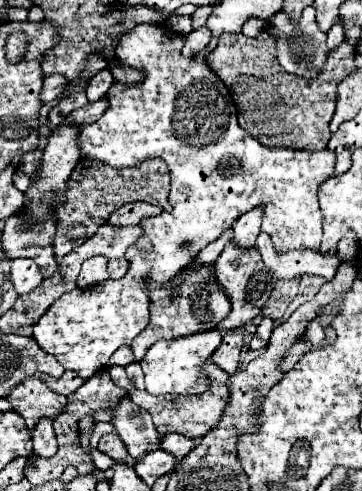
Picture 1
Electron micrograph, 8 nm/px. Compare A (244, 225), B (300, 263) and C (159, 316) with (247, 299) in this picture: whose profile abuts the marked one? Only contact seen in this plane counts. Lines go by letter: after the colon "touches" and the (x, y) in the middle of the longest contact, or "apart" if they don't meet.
A: touches (241, 244)
B: touches (263, 261)
C: touches (224, 291)

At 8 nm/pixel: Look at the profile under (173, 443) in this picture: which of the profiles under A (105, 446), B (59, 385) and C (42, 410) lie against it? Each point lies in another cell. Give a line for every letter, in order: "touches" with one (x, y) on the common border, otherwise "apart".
A: apart
B: apart
C: apart

